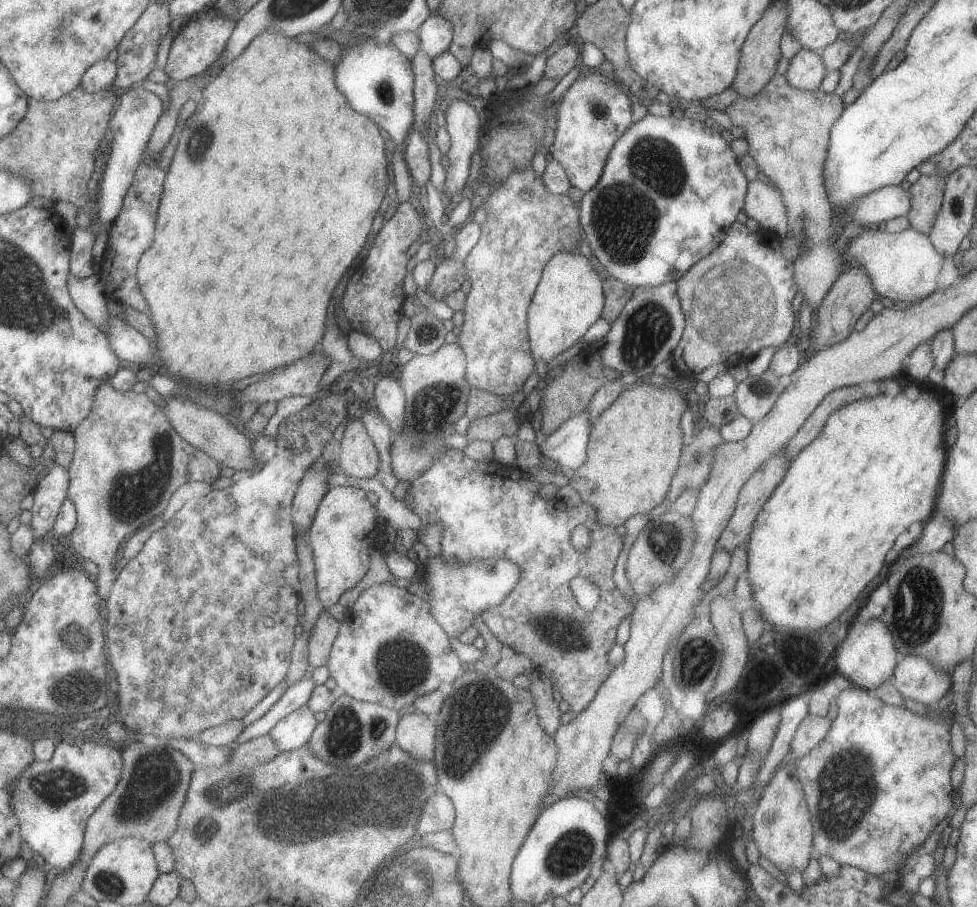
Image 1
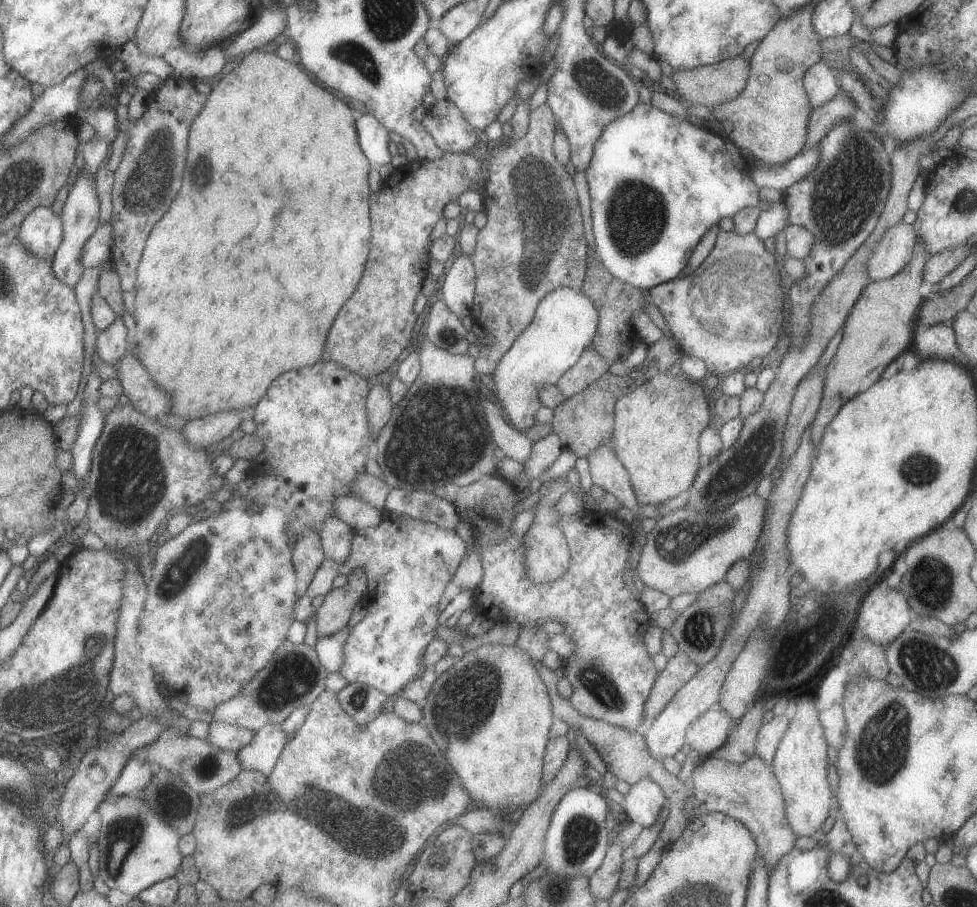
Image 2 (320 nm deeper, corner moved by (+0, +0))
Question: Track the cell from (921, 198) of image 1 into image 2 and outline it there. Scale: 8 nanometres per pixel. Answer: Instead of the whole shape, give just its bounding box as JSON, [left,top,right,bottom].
[809,238,927,450]

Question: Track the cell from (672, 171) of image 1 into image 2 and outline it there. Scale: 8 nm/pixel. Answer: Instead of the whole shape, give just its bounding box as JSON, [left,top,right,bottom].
[585,102,764,292]

